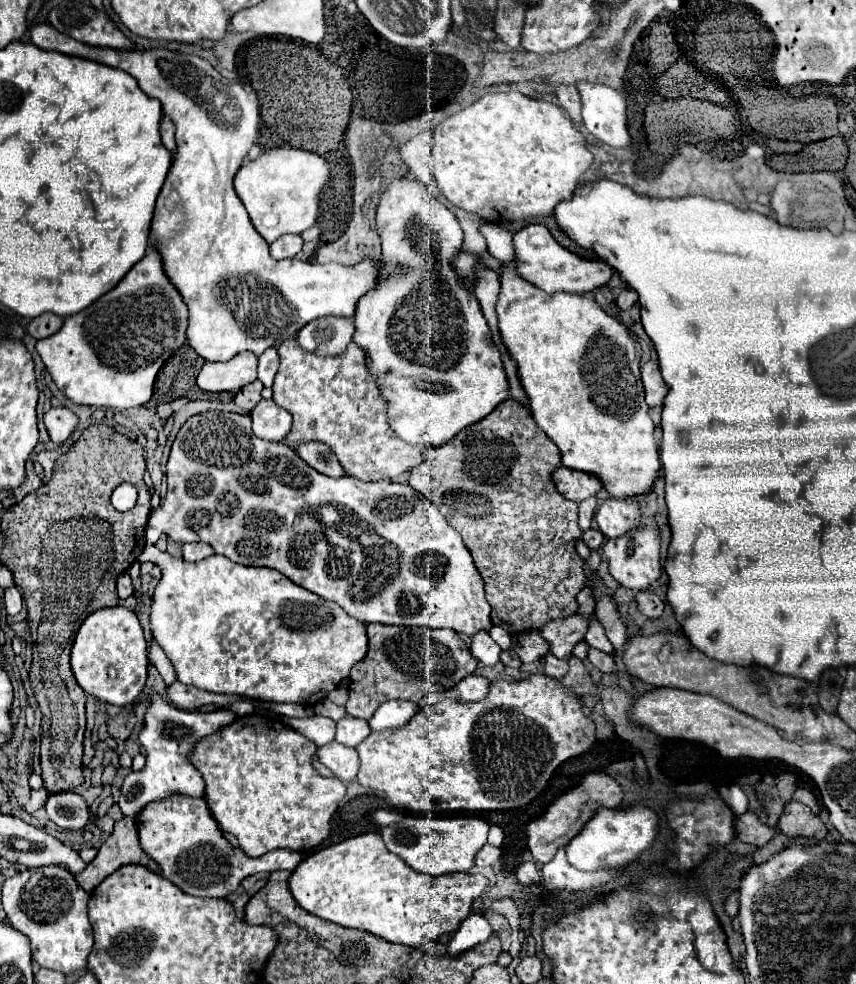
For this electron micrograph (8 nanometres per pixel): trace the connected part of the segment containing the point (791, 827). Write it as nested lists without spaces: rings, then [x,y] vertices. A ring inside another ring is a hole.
[[[788,802],[776,822],[776,828],[790,838],[816,838],[822,840],[826,836],[826,826],[822,820],[804,804]]]

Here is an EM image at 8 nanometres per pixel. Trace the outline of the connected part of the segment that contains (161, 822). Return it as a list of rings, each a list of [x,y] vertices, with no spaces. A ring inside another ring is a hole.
[[[170,796],[166,800],[152,802],[136,816],[136,824],[140,832],[140,846],[162,868],[162,876],[186,894],[200,898],[226,898],[236,892],[246,876],[274,870],[292,872],[302,860],[300,852],[292,850],[272,850],[260,858],[250,858],[248,854],[236,850],[224,838],[222,828],[216,824],[216,818],[204,798]]]

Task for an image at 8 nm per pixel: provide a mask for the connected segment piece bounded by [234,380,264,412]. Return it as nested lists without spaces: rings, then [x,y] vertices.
[[[254,380],[250,384],[246,384],[234,398],[234,402],[242,408],[242,410],[252,410],[258,402],[260,402],[260,392],[262,392],[262,382],[260,380]]]

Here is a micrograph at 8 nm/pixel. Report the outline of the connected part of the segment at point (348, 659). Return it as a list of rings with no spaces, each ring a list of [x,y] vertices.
[[[162,554],[160,568],[162,568],[162,578],[160,578],[160,582],[154,590],[154,596],[152,596],[150,630],[152,630],[152,636],[158,640],[158,644],[164,648],[166,656],[170,658],[170,662],[176,670],[176,678],[182,684],[188,684],[188,686],[194,686],[194,688],[200,688],[200,690],[208,690],[208,692],[240,694],[240,696],[248,696],[248,698],[254,698],[254,700],[298,702],[298,704],[310,704],[312,706],[318,700],[322,700],[328,692],[332,692],[344,678],[348,678],[350,668],[366,656],[368,640],[366,640],[366,626],[362,622],[348,616],[336,602],[322,600],[320,596],[296,586],[294,582],[290,582],[286,576],[282,576],[276,570],[256,568],[256,566],[238,566],[238,564],[234,564],[232,560],[228,560],[220,554],[214,554],[214,556],[204,558],[200,562],[186,562],[182,558],[172,558],[168,554]]]

